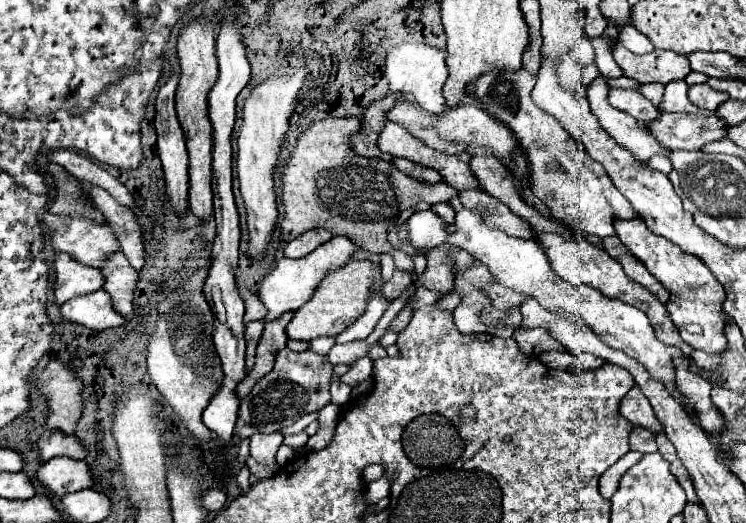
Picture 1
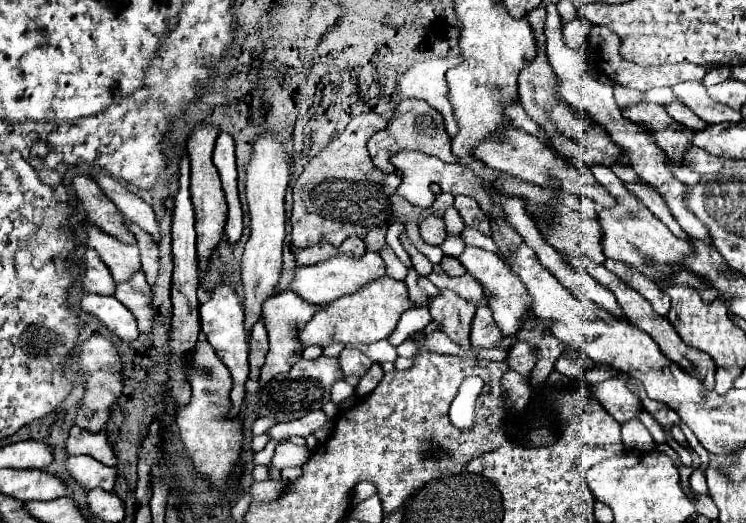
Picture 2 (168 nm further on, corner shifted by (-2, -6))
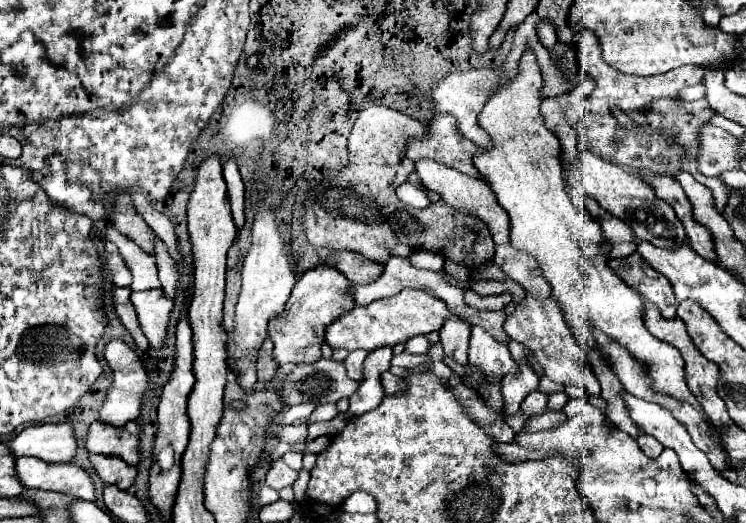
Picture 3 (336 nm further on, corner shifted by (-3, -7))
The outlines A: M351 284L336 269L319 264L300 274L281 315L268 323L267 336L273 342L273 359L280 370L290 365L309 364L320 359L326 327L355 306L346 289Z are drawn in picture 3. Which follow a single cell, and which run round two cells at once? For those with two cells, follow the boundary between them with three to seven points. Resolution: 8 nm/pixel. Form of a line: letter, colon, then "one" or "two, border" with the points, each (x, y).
A: one

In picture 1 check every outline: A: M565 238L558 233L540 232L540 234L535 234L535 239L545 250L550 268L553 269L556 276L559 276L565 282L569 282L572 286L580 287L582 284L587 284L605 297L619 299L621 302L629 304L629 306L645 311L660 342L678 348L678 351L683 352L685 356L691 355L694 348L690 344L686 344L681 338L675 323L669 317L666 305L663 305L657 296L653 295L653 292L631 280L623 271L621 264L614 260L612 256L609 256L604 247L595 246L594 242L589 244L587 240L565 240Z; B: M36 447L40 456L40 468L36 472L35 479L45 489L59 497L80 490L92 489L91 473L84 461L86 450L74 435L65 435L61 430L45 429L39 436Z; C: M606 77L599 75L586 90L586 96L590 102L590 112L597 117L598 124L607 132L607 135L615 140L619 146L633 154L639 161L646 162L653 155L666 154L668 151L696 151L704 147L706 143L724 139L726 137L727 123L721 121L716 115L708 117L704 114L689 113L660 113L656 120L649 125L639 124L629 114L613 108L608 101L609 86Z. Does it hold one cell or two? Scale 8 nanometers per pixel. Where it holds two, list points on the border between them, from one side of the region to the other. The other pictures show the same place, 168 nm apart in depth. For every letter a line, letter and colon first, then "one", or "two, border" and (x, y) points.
A: one
B: two, border (83, 460), (60, 455), (40, 464)
C: two, border (646, 125), (648, 132), (667, 151)

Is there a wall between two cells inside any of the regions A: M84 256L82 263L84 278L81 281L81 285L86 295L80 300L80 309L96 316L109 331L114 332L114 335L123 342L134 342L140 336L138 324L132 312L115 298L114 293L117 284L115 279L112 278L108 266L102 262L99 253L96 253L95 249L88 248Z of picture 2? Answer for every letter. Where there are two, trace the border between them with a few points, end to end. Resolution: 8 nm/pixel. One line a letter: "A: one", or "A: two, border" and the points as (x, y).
A: two, border (86, 293), (93, 292), (113, 295)

